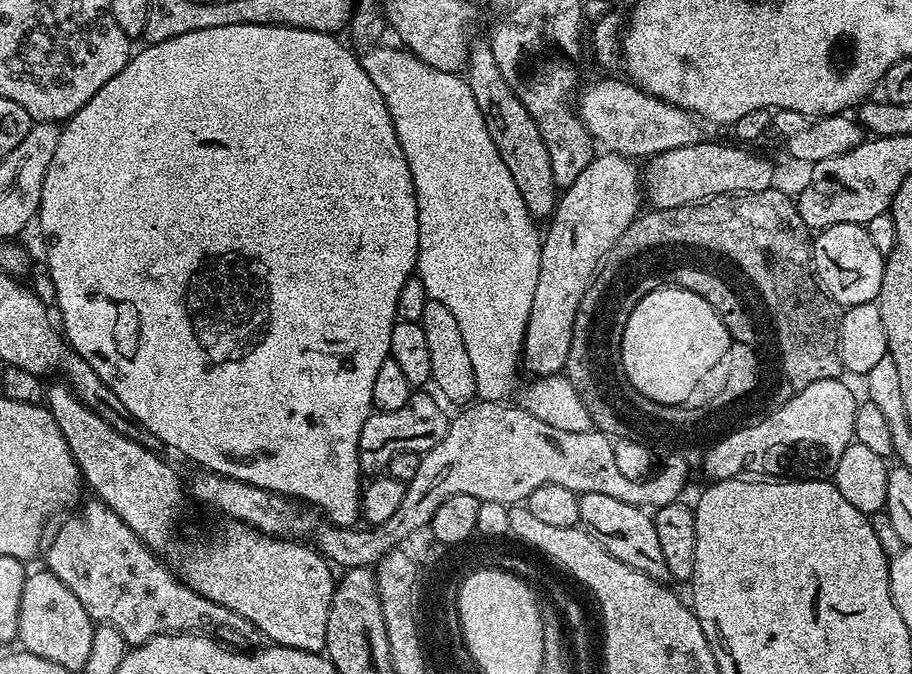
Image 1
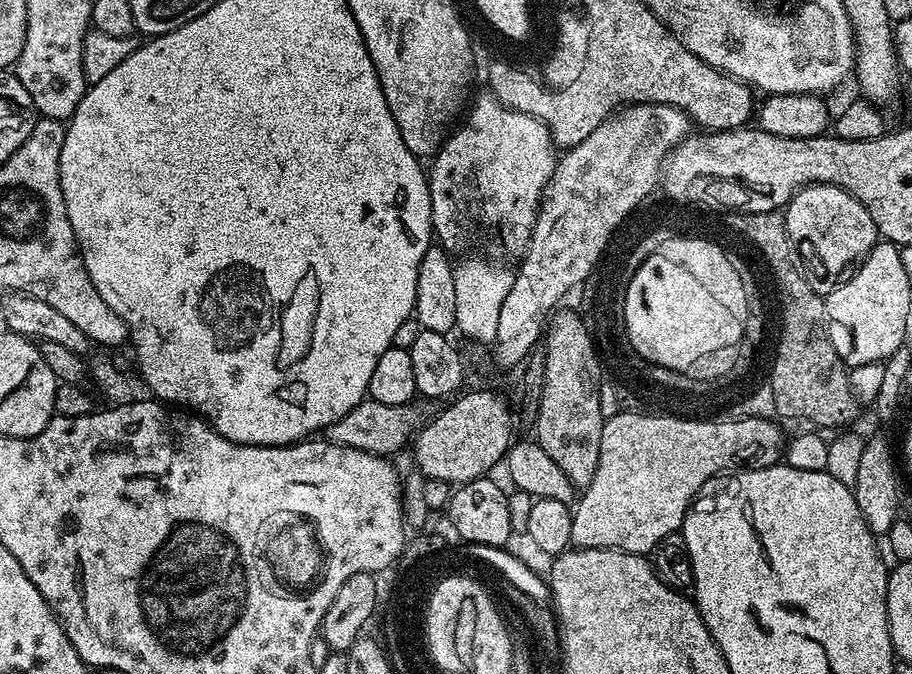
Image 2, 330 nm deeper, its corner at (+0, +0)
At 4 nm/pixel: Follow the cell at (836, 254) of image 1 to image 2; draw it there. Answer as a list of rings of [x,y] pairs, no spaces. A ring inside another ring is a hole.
[[[807,184],[792,195],[782,212],[785,230],[806,265],[815,292],[833,292],[865,260],[878,243],[874,218],[847,190],[837,184]]]

